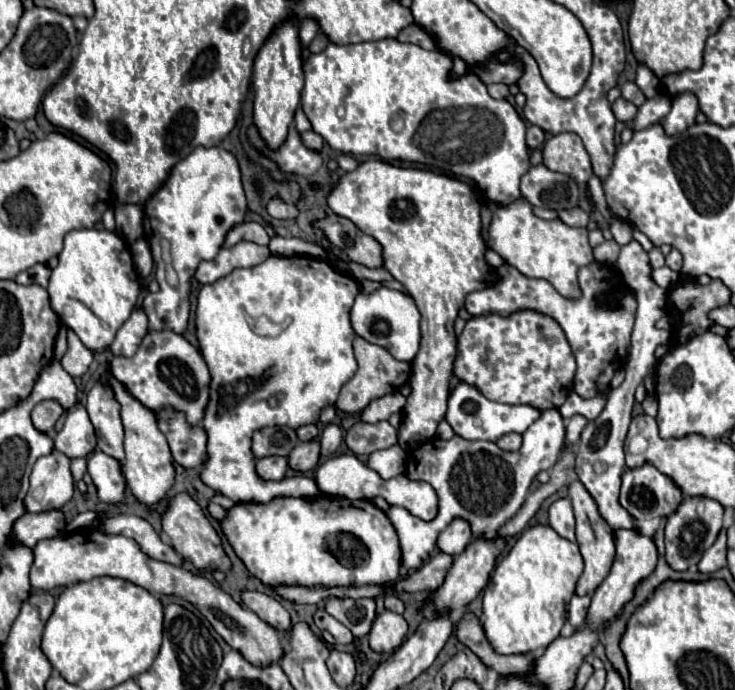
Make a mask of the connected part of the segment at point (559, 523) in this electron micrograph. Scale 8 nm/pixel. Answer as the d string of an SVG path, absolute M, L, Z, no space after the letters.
M569 497L557 499L549 507L549 525L565 539L575 541L575 517Z

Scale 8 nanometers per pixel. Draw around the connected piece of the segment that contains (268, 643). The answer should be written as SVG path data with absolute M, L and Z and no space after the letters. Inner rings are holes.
M83 527L39 541L33 547L33 555L35 559L31 565L31 585L37 591L51 591L55 587L67 587L71 583L105 575L127 579L155 595L175 595L193 603L195 609L207 621L211 621L213 629L253 665L269 665L271 661L279 661L283 657L283 635L279 635L271 625L261 621L247 607L241 607L237 601L233 601L217 583L209 581L203 575L193 575L183 567L151 559L141 551L139 543L129 537L111 535L97 527Z

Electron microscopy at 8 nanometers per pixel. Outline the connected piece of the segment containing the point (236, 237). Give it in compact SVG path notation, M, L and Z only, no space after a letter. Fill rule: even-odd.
M241 223L241 225L235 225L227 233L223 247L233 247L239 241L255 241L259 245L267 245L267 231L261 225L257 225L257 223Z

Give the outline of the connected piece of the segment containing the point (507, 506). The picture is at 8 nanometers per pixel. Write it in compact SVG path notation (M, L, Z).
M557 409L541 411L541 417L523 433L523 445L517 451L503 451L493 441L469 441L455 435L449 441L435 437L411 449L407 455L407 477L411 481L425 481L437 493L437 517L423 521L411 515L405 507L389 507L387 517L391 519L403 553L403 565L407 569L419 569L429 553L435 549L437 535L453 521L463 519L471 525L475 537L493 539L497 531L517 515L523 507L531 483L541 471L551 469L563 449L565 425Z

